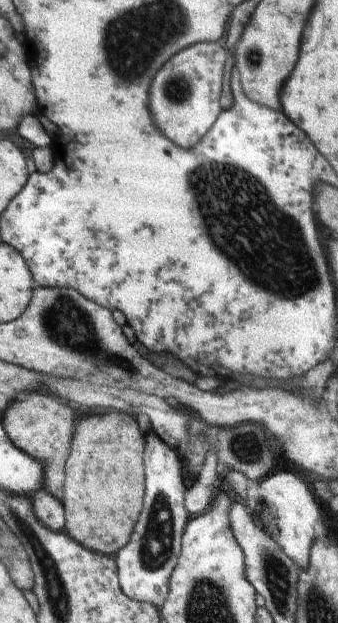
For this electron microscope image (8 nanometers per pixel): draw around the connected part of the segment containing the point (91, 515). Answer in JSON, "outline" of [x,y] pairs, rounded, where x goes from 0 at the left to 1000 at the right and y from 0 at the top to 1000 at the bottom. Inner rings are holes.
{"outline":[[[343,658],[243,663],[216,701],[219,721],[195,746],[192,854],[231,872],[293,889],[343,888],[379,872],[408,825],[420,817],[420,791],[429,790],[420,762],[420,695],[402,676],[367,661]]]}

